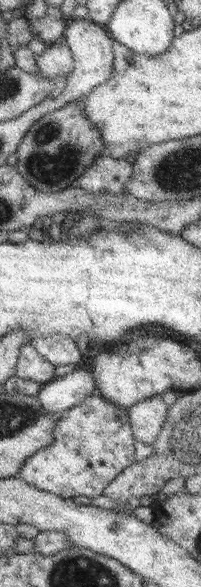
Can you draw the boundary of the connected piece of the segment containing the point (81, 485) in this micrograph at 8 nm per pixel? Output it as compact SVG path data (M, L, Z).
M99 395L85 396L60 416L54 430L54 441L30 456L22 465L17 476L27 484L47 492L73 499L78 496L97 498L104 488L125 468L136 462L135 442L128 409L114 405Z

